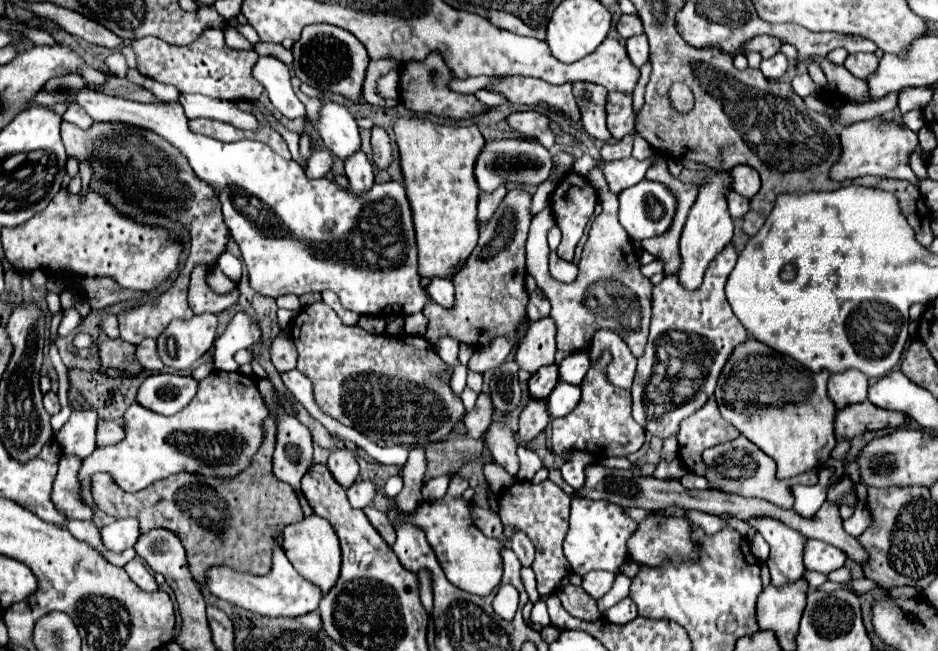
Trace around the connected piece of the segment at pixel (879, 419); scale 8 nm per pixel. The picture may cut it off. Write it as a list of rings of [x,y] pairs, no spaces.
[[[869,400],[851,404],[849,408],[837,410],[835,414],[835,436],[837,440],[853,438],[857,434],[869,430],[883,430],[883,428],[897,428],[905,424],[905,416],[901,412],[881,410],[869,404]]]

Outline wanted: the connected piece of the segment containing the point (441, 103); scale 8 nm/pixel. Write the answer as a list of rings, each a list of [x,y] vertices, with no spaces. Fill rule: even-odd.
[[[437,52],[427,56],[425,62],[403,64],[403,68],[401,68],[401,102],[403,102],[403,106],[413,114],[437,114],[437,116],[447,116],[453,120],[473,118],[473,116],[479,116],[489,110],[489,106],[481,104],[471,94],[451,92],[447,88],[447,82],[451,78],[453,78],[451,70],[443,64],[443,58]],[[431,70],[433,70],[433,76],[431,76]]]

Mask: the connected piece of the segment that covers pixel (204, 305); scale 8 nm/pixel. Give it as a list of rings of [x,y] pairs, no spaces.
[[[195,268],[193,276],[191,276],[189,306],[193,308],[195,314],[203,314],[203,312],[219,314],[219,312],[223,312],[229,306],[235,306],[239,302],[239,290],[227,292],[227,296],[219,296],[211,288],[207,288],[205,274],[207,274],[205,268]]]

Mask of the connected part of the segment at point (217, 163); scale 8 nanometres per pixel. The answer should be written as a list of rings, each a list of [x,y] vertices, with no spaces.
[[[81,88],[77,92],[67,90],[39,90],[31,106],[53,106],[53,104],[69,104],[75,102],[95,120],[95,122],[125,122],[135,124],[139,128],[153,130],[155,134],[163,136],[175,148],[179,148],[195,174],[211,184],[223,204],[225,224],[239,244],[243,260],[249,270],[251,288],[263,296],[279,298],[283,294],[309,294],[309,292],[323,292],[333,290],[343,308],[365,314],[365,316],[409,316],[421,312],[425,304],[431,300],[427,288],[421,284],[421,276],[417,272],[417,242],[415,242],[415,228],[413,228],[413,214],[411,204],[401,182],[385,182],[373,184],[367,192],[355,196],[335,182],[327,178],[311,180],[305,176],[301,166],[293,160],[283,160],[277,156],[267,144],[255,140],[239,140],[239,142],[219,142],[207,136],[193,134],[187,128],[183,106],[179,102],[155,102],[155,104],[141,104],[123,100],[117,96],[109,96],[91,88]]]

